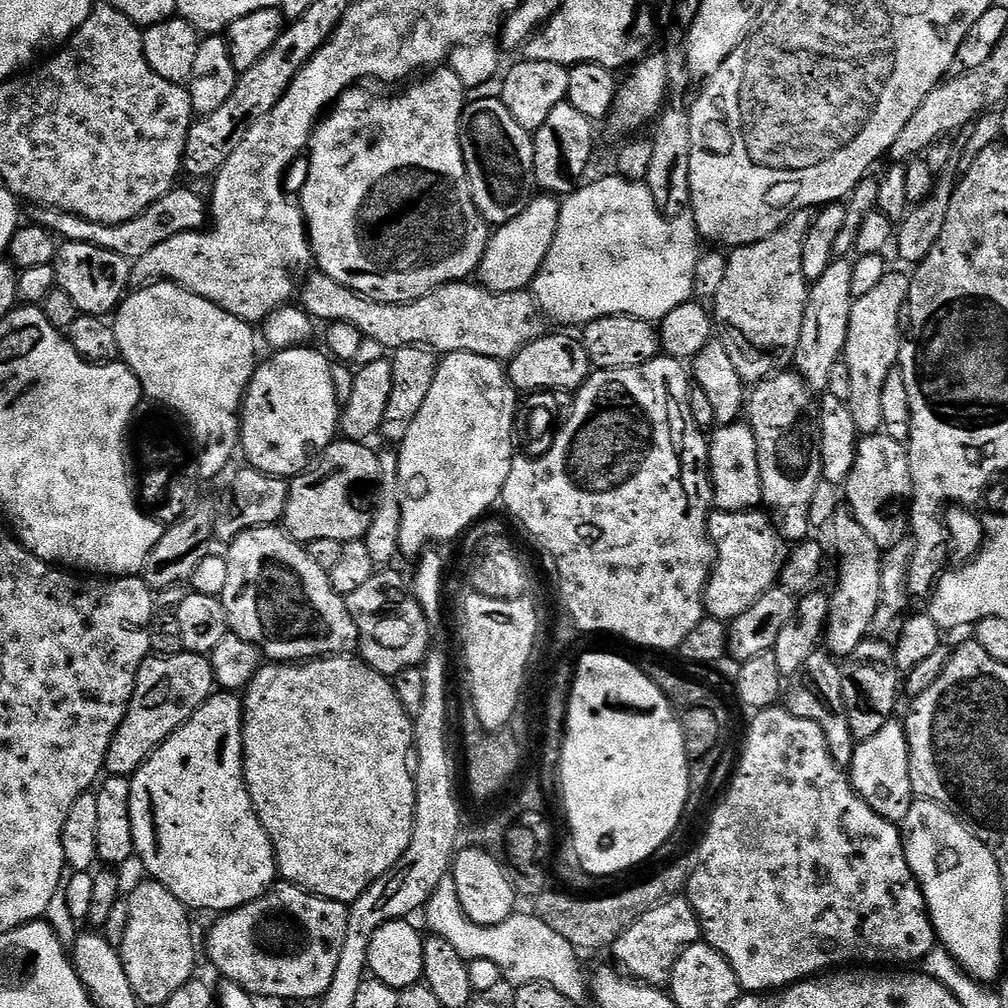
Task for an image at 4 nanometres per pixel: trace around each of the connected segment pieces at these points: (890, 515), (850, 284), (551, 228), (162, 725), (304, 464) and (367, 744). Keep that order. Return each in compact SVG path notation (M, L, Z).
M886 434L865 435L856 445L854 470L849 474L842 491L848 495L847 507L865 527L866 534L878 542L881 550L894 547L909 535L912 475L905 445Z
M833 259L828 273L820 280L811 281L808 290L808 305L802 322L802 338L798 340L794 368L816 394L824 394L831 389L828 387L832 384L832 371L842 364L854 303L854 268L855 263L851 259Z
M537 194L530 206L518 218L499 225L491 233L488 246L478 269L479 283L495 292L522 292L531 285L532 279L542 270L554 236L558 234L561 201L551 194Z
M183 652L173 656L153 655L145 660L138 670L130 706L110 742L105 769L113 776L135 776L137 770L151 758L155 748L166 743L206 703L216 687L216 675L212 672L208 656Z
M312 346L273 351L272 357L257 367L248 383L240 413L240 442L242 456L244 452L248 459L245 461L259 472L281 478L295 478L300 473L307 472L313 461L337 439L342 404L339 399L336 401L336 380L332 377L333 361L321 352L315 352Z
M352 654L342 656L321 656L319 660L305 660L303 662L268 662L258 669L254 674L254 678L242 696L244 702L244 781L248 787L248 793L252 799L254 810L258 814L258 818L262 822L262 826L266 830L266 834L272 843L272 849L276 851L276 867L279 875L283 877L287 883L296 884L299 888L305 888L306 891L312 892L315 896L321 896L327 900L337 900L340 904L351 905L353 900L357 900L368 887L378 878L384 875L399 862L406 854L406 850L410 846L410 838L414 830L414 822L416 821L416 778L414 775L414 764L408 759L414 756L414 720L409 716L404 703L398 698L396 693L396 685L389 677L376 672L363 660Z

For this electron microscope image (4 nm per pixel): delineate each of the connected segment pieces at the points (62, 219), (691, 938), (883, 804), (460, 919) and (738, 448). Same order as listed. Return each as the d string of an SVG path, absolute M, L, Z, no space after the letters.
M177 186L171 188L165 196L158 198L154 206L142 210L138 218L130 218L130 222L118 222L117 224L103 224L102 222L90 222L78 214L70 214L66 210L36 206L32 208L31 223L40 224L49 228L61 241L86 242L90 246L102 246L102 250L114 250L114 254L122 254L130 262L142 258L142 254L154 250L154 246L162 246L174 234L186 234L187 232L199 232L209 223L210 208L196 192L188 188Z
M681 894L642 914L642 918L638 918L638 922L634 922L626 934L614 941L610 955L631 979L653 986L664 986L671 981L672 971L681 954L692 944L701 943L701 940L700 919L687 895Z
M893 718L878 730L878 734L870 734L870 738L859 741L852 752L850 779L868 805L879 816L893 822L903 822L906 814L910 814L910 806L914 799L910 782L910 746L908 730L899 719Z
M451 874L442 878L438 890L428 899L427 912L431 931L446 938L446 942L450 942L450 946L454 946L454 950L458 950L464 960L490 959L501 968L505 981L513 980L513 985L516 986L530 982L549 984L577 1006L583 1005L587 996L589 999L590 980L587 975L584 977L584 968L576 957L579 956L577 949L570 942L566 942L562 934L558 934L540 920L539 916L514 914L506 922L494 926L476 924L463 910Z
M747 422L725 424L711 433L708 465L712 478L712 497L719 511L751 512L761 507L764 495L762 474L758 470L758 442L754 442L754 430Z

